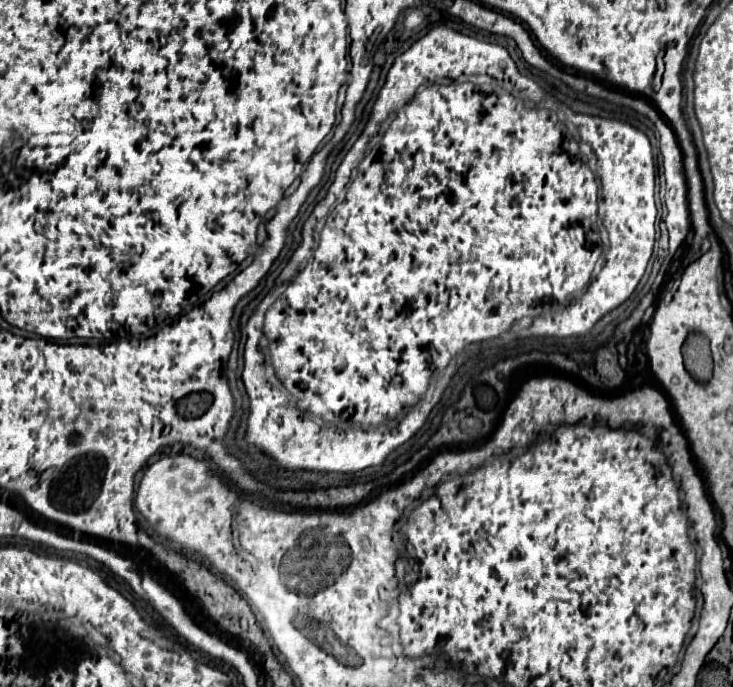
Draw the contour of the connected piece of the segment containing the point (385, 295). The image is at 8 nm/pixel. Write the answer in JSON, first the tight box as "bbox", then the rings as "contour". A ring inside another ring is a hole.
{"bbox":[241,26,658,474],"contour":[[[435,26],[435,28],[431,28],[431,30],[429,30],[429,32],[427,32],[427,34],[425,34],[425,36],[423,36],[423,38],[419,38],[419,40],[417,40],[417,42],[413,42],[413,44],[411,44],[411,48],[409,48],[409,50],[405,50],[405,52],[403,52],[403,54],[401,54],[401,56],[399,56],[399,58],[395,58],[395,62],[393,62],[393,66],[391,66],[391,70],[389,70],[389,74],[387,74],[387,82],[385,82],[385,86],[383,86],[383,87],[382,87],[382,89],[381,89],[381,90],[380,90],[380,92],[379,92],[379,95],[378,95],[378,96],[377,96],[377,99],[376,99],[376,101],[375,101],[375,103],[374,103],[374,105],[373,105],[373,109],[372,109],[372,111],[371,111],[371,114],[370,114],[370,116],[369,116],[369,119],[368,119],[368,120],[367,120],[367,124],[365,124],[365,128],[364,128],[364,130],[363,130],[363,132],[362,132],[362,134],[361,134],[361,135],[360,135],[360,136],[359,136],[359,138],[358,138],[358,139],[357,139],[357,140],[356,140],[356,142],[355,142],[355,143],[354,143],[354,144],[353,144],[353,146],[352,146],[352,148],[351,148],[351,150],[349,150],[349,151],[348,151],[348,153],[347,153],[347,154],[346,154],[346,155],[345,155],[345,157],[344,157],[344,158],[343,158],[343,160],[342,160],[342,162],[341,162],[341,164],[340,164],[340,165],[339,165],[339,167],[338,167],[338,169],[337,169],[337,172],[336,172],[336,176],[335,176],[335,180],[334,180],[334,182],[333,182],[333,183],[332,183],[332,185],[331,185],[331,186],[330,186],[330,188],[329,188],[329,190],[328,190],[328,192],[327,192],[327,194],[326,194],[326,196],[325,196],[325,197],[324,197],[324,199],[323,199],[323,200],[321,200],[321,201],[320,201],[320,202],[319,202],[319,203],[318,203],[318,204],[317,204],[317,205],[316,205],[316,206],[315,206],[315,208],[314,208],[314,209],[313,209],[313,212],[312,212],[312,214],[311,214],[311,215],[310,215],[310,216],[309,216],[309,218],[308,218],[308,219],[307,219],[307,221],[306,221],[306,222],[305,222],[305,224],[304,224],[304,226],[303,226],[303,229],[302,229],[302,239],[301,239],[301,243],[300,243],[300,245],[299,245],[299,247],[298,247],[298,248],[297,248],[297,250],[296,250],[296,251],[295,251],[295,252],[294,252],[294,253],[293,253],[293,255],[292,255],[292,256],[291,256],[291,259],[290,259],[290,261],[288,261],[288,263],[287,263],[287,265],[286,265],[286,267],[285,267],[285,269],[283,269],[283,271],[282,271],[282,272],[281,272],[281,274],[280,274],[280,275],[279,275],[279,277],[278,277],[278,279],[277,279],[277,283],[278,283],[278,282],[279,282],[279,280],[280,280],[280,283],[287,283],[287,288],[285,288],[285,292],[283,292],[283,294],[281,294],[281,296],[279,296],[279,298],[277,298],[277,300],[275,300],[275,302],[273,302],[273,304],[271,304],[271,308],[269,308],[269,310],[267,310],[267,312],[265,312],[265,322],[263,322],[263,324],[262,324],[262,323],[260,323],[260,322],[262,322],[262,321],[257,321],[257,322],[256,322],[256,321],[253,321],[253,320],[254,320],[254,318],[252,318],[252,317],[257,317],[257,318],[258,318],[258,319],[259,319],[259,316],[257,316],[257,313],[255,313],[255,312],[257,312],[257,310],[255,310],[255,311],[253,311],[253,315],[252,315],[252,316],[251,316],[251,317],[250,317],[250,319],[249,319],[249,321],[248,321],[248,322],[247,322],[247,324],[246,324],[246,325],[245,325],[245,327],[244,327],[244,328],[245,328],[245,329],[244,329],[244,330],[245,330],[245,331],[246,331],[246,332],[247,332],[247,333],[248,333],[248,338],[247,338],[247,341],[246,341],[246,344],[245,344],[245,348],[244,348],[244,369],[243,369],[243,373],[242,373],[242,376],[241,376],[241,379],[242,379],[242,381],[243,381],[243,384],[244,384],[244,386],[245,386],[245,390],[247,390],[247,396],[249,396],[249,416],[247,416],[247,432],[245,432],[245,442],[247,442],[247,444],[251,444],[251,446],[255,446],[255,448],[259,448],[259,450],[261,450],[261,452],[263,452],[263,454],[265,454],[265,456],[267,456],[267,458],[269,458],[269,460],[273,460],[273,462],[275,462],[275,466],[277,466],[277,468],[281,468],[281,470],[307,470],[307,472],[341,472],[341,474],[349,474],[349,472],[359,472],[359,470],[365,470],[365,468],[369,468],[369,466],[379,466],[379,464],[383,464],[383,460],[385,460],[385,458],[387,458],[387,456],[389,456],[389,454],[391,454],[391,452],[393,452],[393,450],[397,450],[397,448],[399,448],[399,446],[401,446],[401,444],[405,444],[405,442],[407,442],[407,440],[409,440],[409,438],[411,438],[411,436],[415,436],[415,434],[417,434],[417,430],[419,430],[419,428],[421,428],[421,426],[423,426],[423,424],[425,424],[425,422],[426,422],[426,421],[427,421],[427,419],[428,419],[428,418],[429,418],[429,414],[430,414],[430,413],[431,413],[431,411],[432,411],[432,410],[433,410],[433,406],[436,406],[436,405],[437,405],[437,404],[438,404],[438,403],[439,403],[439,402],[440,402],[440,400],[441,400],[441,398],[442,398],[442,396],[443,396],[443,393],[444,393],[444,391],[445,391],[445,390],[446,390],[446,388],[447,388],[447,387],[448,387],[448,386],[449,386],[449,384],[450,384],[450,380],[451,380],[451,378],[452,378],[452,376],[453,376],[453,374],[454,374],[454,372],[455,372],[455,370],[457,370],[457,369],[458,369],[458,368],[459,368],[459,366],[461,366],[461,365],[462,365],[462,363],[463,363],[463,361],[464,361],[464,364],[465,364],[465,363],[466,363],[466,360],[467,360],[467,358],[465,358],[465,357],[464,357],[464,356],[463,356],[463,357],[462,357],[462,358],[458,358],[458,359],[457,359],[457,361],[456,361],[456,362],[452,362],[452,363],[450,363],[450,365],[449,365],[449,362],[451,362],[451,360],[455,360],[455,358],[457,358],[457,356],[459,356],[459,352],[463,352],[463,350],[465,350],[465,348],[467,348],[467,346],[469,346],[469,344],[473,344],[473,342],[483,342],[483,340],[493,340],[493,338],[499,338],[499,336],[501,336],[501,334],[505,334],[505,335],[503,335],[503,347],[504,347],[504,346],[506,346],[506,345],[507,345],[507,344],[508,344],[508,343],[510,343],[510,342],[511,342],[511,341],[513,341],[513,340],[516,340],[516,339],[519,339],[519,338],[529,338],[529,337],[537,337],[537,338],[544,338],[544,337],[549,337],[549,338],[553,338],[553,336],[555,336],[555,338],[569,338],[569,336],[587,336],[587,334],[589,334],[589,332],[591,332],[591,328],[593,328],[593,326],[595,326],[595,324],[597,324],[597,320],[601,320],[601,318],[603,318],[603,316],[605,316],[605,314],[607,314],[607,312],[611,312],[611,310],[613,310],[613,308],[617,308],[617,306],[621,306],[621,304],[623,304],[623,302],[625,302],[625,300],[627,300],[627,298],[629,298],[629,296],[631,296],[631,294],[633,294],[633,290],[635,290],[635,288],[637,288],[637,284],[639,284],[639,280],[641,280],[641,276],[643,276],[643,272],[645,272],[645,268],[647,268],[647,262],[649,262],[649,260],[647,260],[647,256],[649,256],[649,258],[651,258],[651,252],[653,252],[653,247],[654,247],[654,244],[655,244],[655,220],[657,220],[657,214],[658,214],[658,211],[657,211],[657,206],[655,206],[655,160],[653,160],[653,148],[651,148],[651,142],[649,142],[649,138],[647,138],[647,136],[645,136],[645,134],[643,134],[643,132],[641,132],[641,130],[639,130],[639,128],[635,128],[635,126],[631,126],[631,124],[629,124],[629,122],[623,122],[623,120],[617,120],[617,118],[601,118],[601,116],[589,116],[589,114],[569,114],[569,118],[571,118],[571,120],[573,120],[573,122],[575,122],[575,124],[577,124],[577,128],[579,128],[579,135],[580,135],[580,137],[581,137],[581,141],[583,141],[583,142],[579,142],[579,146],[580,146],[580,153],[579,153],[579,154],[578,154],[578,155],[576,155],[576,156],[571,156],[571,154],[569,154],[569,152],[567,152],[567,150],[565,150],[565,148],[563,148],[563,140],[565,140],[565,138],[563,138],[563,128],[565,128],[565,124],[563,124],[563,122],[561,122],[561,120],[559,120],[559,118],[557,118],[557,114],[555,114],[555,112],[553,112],[553,110],[551,110],[551,108],[549,108],[549,110],[547,110],[547,108],[543,108],[543,106],[539,106],[539,104],[535,104],[535,102],[529,102],[529,100],[525,100],[525,98],[519,98],[519,94],[515,94],[515,96],[513,96],[513,94],[509,94],[509,90],[505,90],[505,88],[503,88],[503,86],[501,86],[501,84],[497,84],[497,82],[495,82],[495,84],[481,84],[481,86],[475,86],[475,84],[471,84],[471,82],[463,82],[463,84],[459,84],[459,82],[457,82],[457,80],[455,80],[455,78],[459,78],[459,76],[461,76],[461,74],[489,74],[489,76],[493,76],[493,78],[495,78],[495,80],[497,80],[497,82],[499,82],[499,80],[503,80],[503,78],[509,78],[509,80],[513,80],[513,84],[515,84],[515,88],[517,88],[517,90],[523,90],[523,92],[525,92],[525,94],[527,94],[527,98],[531,98],[531,100],[535,100],[535,102],[541,102],[541,100],[543,100],[543,90],[541,90],[541,86],[539,86],[539,84],[535,84],[535,82],[531,82],[531,80],[529,80],[529,78],[525,78],[525,76],[521,76],[521,74],[519,74],[519,72],[517,72],[517,66],[515,66],[515,62],[513,62],[513,60],[511,60],[511,56],[509,56],[509,52],[507,52],[507,50],[505,50],[505,48],[501,48],[501,46],[495,46],[495,44],[489,44],[489,42],[481,42],[481,40],[477,40],[477,38],[471,38],[471,36],[465,36],[465,34],[461,34],[461,32],[457,32],[457,30],[453,30],[453,28],[449,28],[449,26]],[[441,78],[451,78],[451,82],[449,82],[449,84],[429,84],[429,86],[427,86],[427,82],[433,82],[433,80],[435,80],[435,82],[441,82]],[[395,110],[399,110],[399,112],[397,112],[397,116],[395,116],[395,120],[393,120],[393,122],[391,122],[391,126],[389,126],[389,130],[385,130],[385,134],[383,134],[383,136],[381,136],[381,140],[379,140],[379,144],[375,144],[375,146],[373,146],[373,148],[371,148],[371,150],[369,150],[369,152],[366,152],[366,151],[367,151],[367,149],[368,149],[368,143],[369,143],[369,140],[371,140],[371,138],[373,138],[373,136],[375,136],[375,134],[377,134],[377,130],[379,130],[379,124],[381,124],[381,122],[383,122],[383,120],[385,120],[385,118],[387,118],[387,116],[389,116],[389,114],[391,114],[391,112],[395,112]],[[355,170],[357,170],[357,176],[355,176],[355,178],[353,178],[353,180],[351,180],[351,176],[352,176],[352,174],[353,174],[353,173],[352,173],[352,172],[355,172]],[[339,192],[345,192],[345,196],[343,196],[343,198],[339,198],[339,196],[337,196],[337,194],[339,194]],[[315,228],[319,228],[319,230],[321,230],[321,232],[319,232],[319,246],[317,246],[317,250],[315,250],[315,252],[314,252],[314,249],[315,249],[315,240],[314,240],[314,234],[315,234],[315,232],[314,232],[314,229],[315,229]],[[545,308],[549,308],[549,314],[543,314],[543,310],[545,310]],[[265,338],[267,338],[267,344],[269,344],[269,346],[267,346],[267,348],[269,348],[269,358],[271,358],[271,368],[273,368],[273,372],[275,372],[275,378],[277,378],[277,380],[279,380],[279,382],[281,382],[281,384],[283,384],[283,386],[275,386],[275,378],[271,378],[271,376],[267,376],[267,378],[263,378],[263,370],[267,370],[267,364],[265,364],[265,356],[261,356],[261,358],[260,358],[260,357],[259,357],[259,354],[256,354],[256,353],[255,353],[255,352],[258,352],[258,350],[260,350],[260,347],[261,347],[261,343],[260,343],[260,342],[261,342],[261,341],[264,341],[264,340],[265,340]],[[437,370],[439,370],[439,372],[442,372],[442,373],[441,373],[441,374],[440,374],[440,376],[439,376],[439,377],[441,377],[441,378],[439,378],[439,380],[437,380],[437,382],[436,382],[436,383],[435,383],[435,389],[433,389],[433,398],[429,398],[429,392],[427,392],[427,390],[429,390],[429,384],[431,384],[431,380],[433,380],[433,376],[435,376],[435,374],[437,374]],[[279,388],[285,388],[285,390],[287,390],[287,392],[289,392],[289,394],[291,394],[291,396],[293,396],[293,398],[283,398],[283,394],[275,394],[275,390],[279,390]],[[303,418],[307,418],[307,422],[315,422],[315,426],[319,426],[319,430],[315,430],[315,428],[311,428],[311,426],[303,426]]]}

